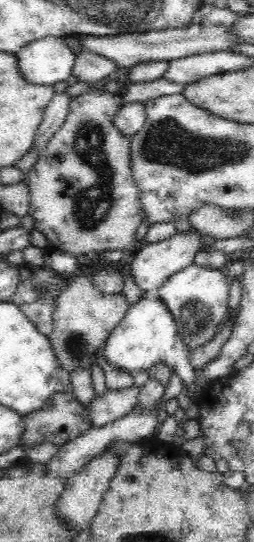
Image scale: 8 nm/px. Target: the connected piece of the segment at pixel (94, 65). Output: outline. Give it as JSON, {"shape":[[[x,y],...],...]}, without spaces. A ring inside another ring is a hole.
{"shape":[[[85,50],[75,55],[72,74],[79,82],[89,82],[93,85],[109,76],[111,72],[115,72],[117,68],[118,66],[108,57]]]}

